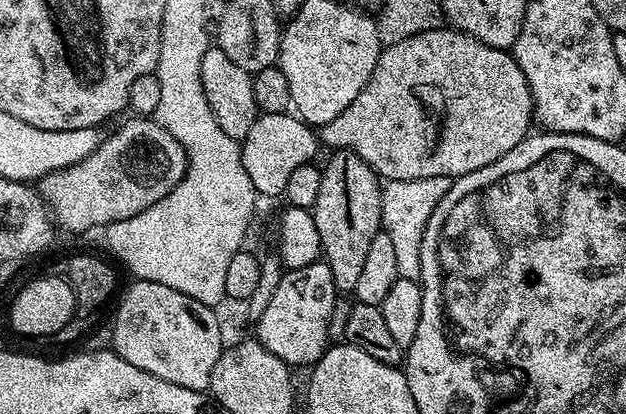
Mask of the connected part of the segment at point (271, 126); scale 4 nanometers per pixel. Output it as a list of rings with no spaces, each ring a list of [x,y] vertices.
[[[288,112],[278,114],[257,115],[254,126],[250,126],[250,134],[240,144],[242,166],[246,166],[246,174],[250,174],[250,182],[254,182],[257,193],[261,197],[283,197],[286,181],[298,166],[311,164],[317,158],[318,136],[299,116]]]

